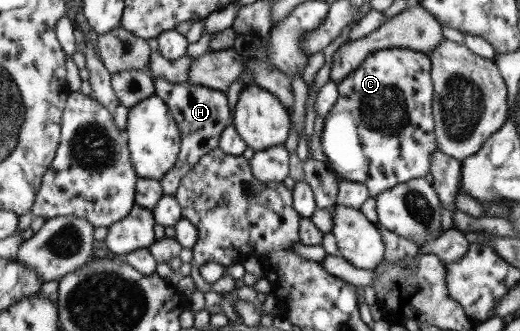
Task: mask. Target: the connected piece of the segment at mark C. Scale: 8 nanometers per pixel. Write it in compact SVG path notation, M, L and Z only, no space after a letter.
M391 47L367 53L364 61L346 77L337 82L337 98L330 108L330 113L325 117L325 128L320 135L321 147L329 159L328 164L334 174L342 180L362 183L372 197L382 194L382 191L389 190L390 187L398 183L405 183L410 179L424 178L429 172L430 158L433 151L437 151L435 135L433 132L433 117L431 114L431 103L433 99L433 85L429 78L430 59L425 53L401 47Z

